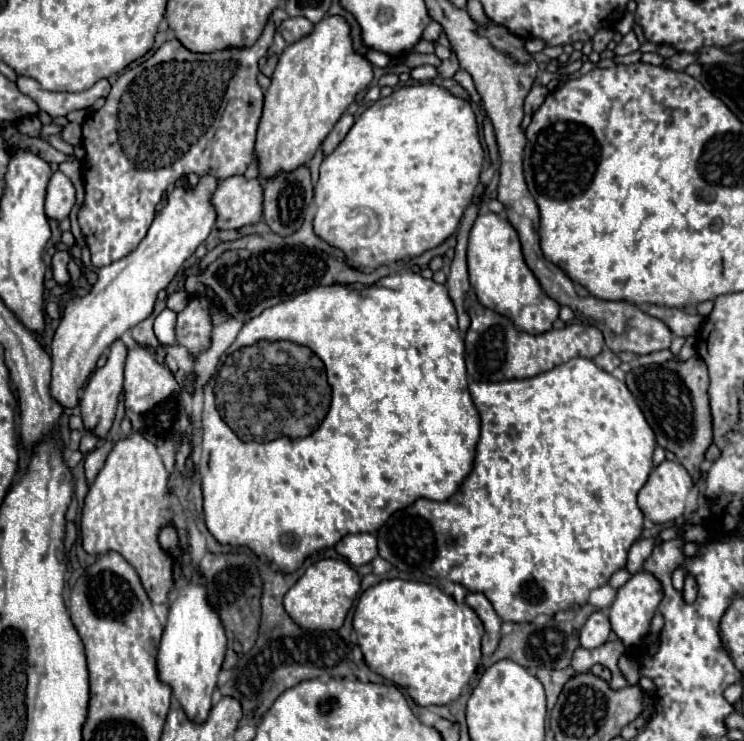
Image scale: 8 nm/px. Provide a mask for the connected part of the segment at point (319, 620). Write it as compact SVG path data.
M320 560L314 562L304 576L286 592L284 608L300 624L302 628L316 628L316 630L338 630L344 624L348 610L354 604L354 598L360 590L360 576L358 572L346 564L344 560Z

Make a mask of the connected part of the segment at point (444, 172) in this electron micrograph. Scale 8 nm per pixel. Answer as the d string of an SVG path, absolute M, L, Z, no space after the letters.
M420 84L420 86L404 86L396 92L392 92L388 98L380 98L376 100L350 128L350 132L346 134L346 138L338 144L338 148L328 154L320 166L320 180L314 188L314 202L316 202L316 216L314 216L314 234L318 238L322 238L326 244L330 244L332 248L338 248L346 254L348 262L354 268L372 272L380 266L388 266L392 262L404 260L404 258L416 258L420 254L424 254L426 250L432 250L436 246L440 246L444 240L448 240L460 224L462 212L464 208L470 204L474 188L480 182L480 172L482 172L482 162L484 162L484 150L480 146L478 140L478 126L476 126L476 116L472 112L470 102L452 96L450 92L446 92L444 88L436 86L436 84Z

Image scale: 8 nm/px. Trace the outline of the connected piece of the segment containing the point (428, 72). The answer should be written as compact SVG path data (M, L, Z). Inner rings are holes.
M418 66L418 68L414 68L410 72L410 76L414 80L418 80L418 82L428 82L428 80L432 80L432 78L438 76L438 70L434 66Z

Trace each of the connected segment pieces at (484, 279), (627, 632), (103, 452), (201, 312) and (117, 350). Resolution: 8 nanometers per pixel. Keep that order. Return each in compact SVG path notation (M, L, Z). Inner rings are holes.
M494 212L478 214L470 230L468 272L470 284L480 304L492 308L494 312L500 312L502 316L508 316L508 320L512 320L516 328L520 328L520 332L548 332L558 318L560 304L544 294L536 276L526 266L516 230L512 228L512 224L508 224L508 220L500 218Z
M638 572L634 574L616 594L616 600L610 608L610 624L612 630L618 634L618 638L624 642L626 650L630 650L632 646L636 646L640 642L640 638L648 632L650 620L658 608L662 600L662 584L660 580L656 580L656 576L652 576L650 572Z
M107 437L101 447L88 453L84 459L85 476L89 483L92 483L98 475L101 468L104 466L107 455L112 449L113 442Z
M192 296L188 306L178 314L176 340L184 344L192 356L202 354L210 346L210 318L208 318L208 298Z
M116 340L112 346L110 346L110 352L108 352L108 362L104 368L98 368L86 388L84 388L84 394L82 394L82 400L80 400L80 414L82 414L82 422L84 422L84 430L90 430L94 436L98 438L104 438L110 428L112 428L112 422L114 422L114 414L116 414L116 406L118 406L118 398L122 394L122 382L124 382L124 360L126 360L126 346L122 340Z

